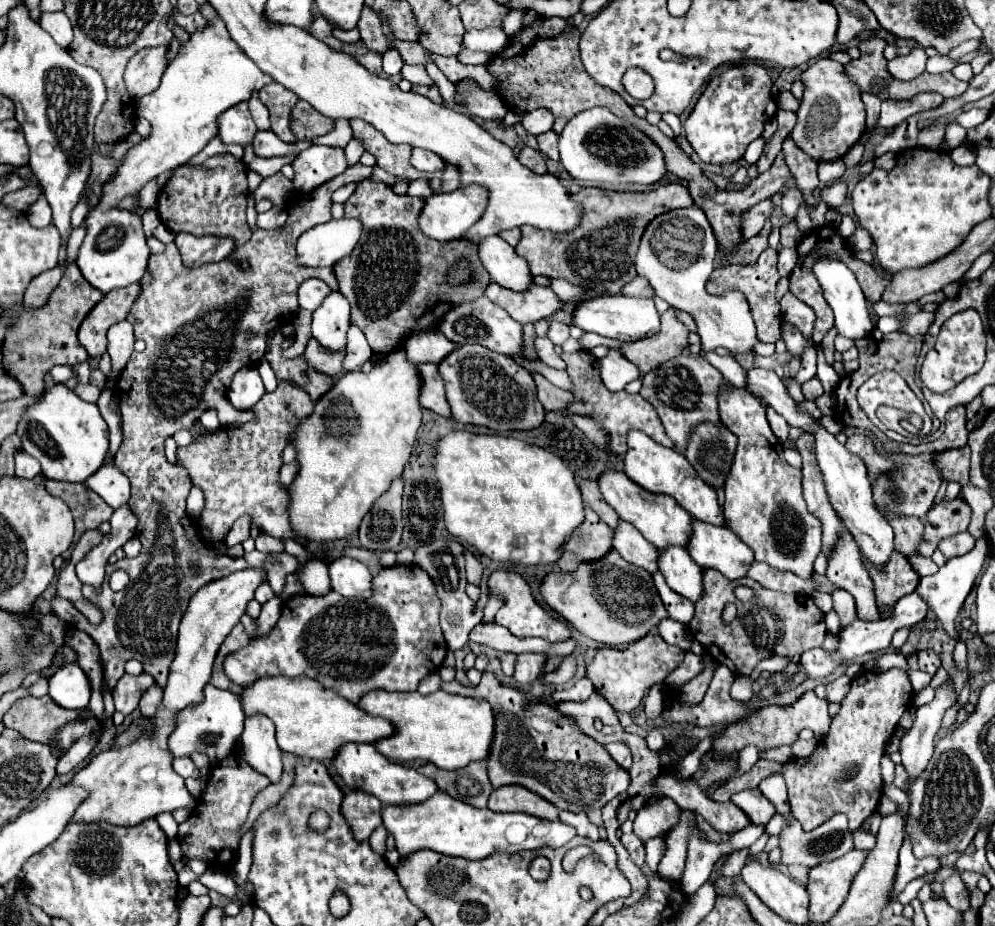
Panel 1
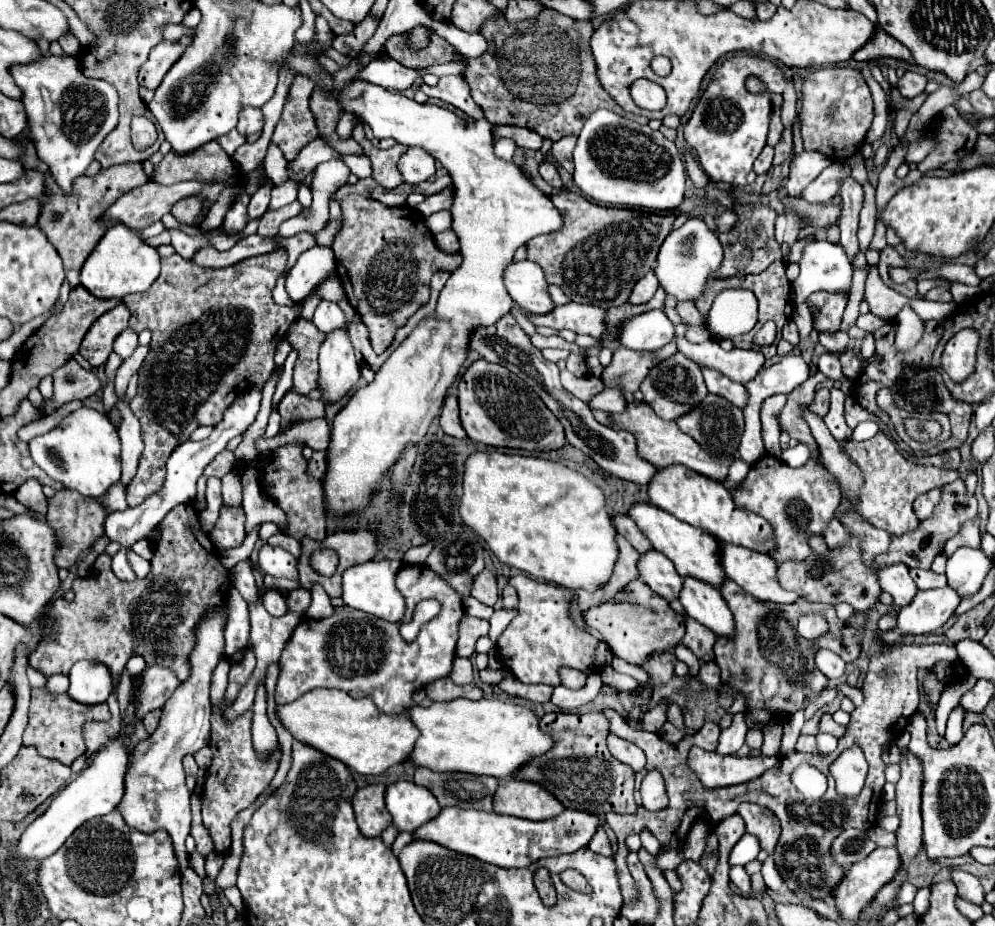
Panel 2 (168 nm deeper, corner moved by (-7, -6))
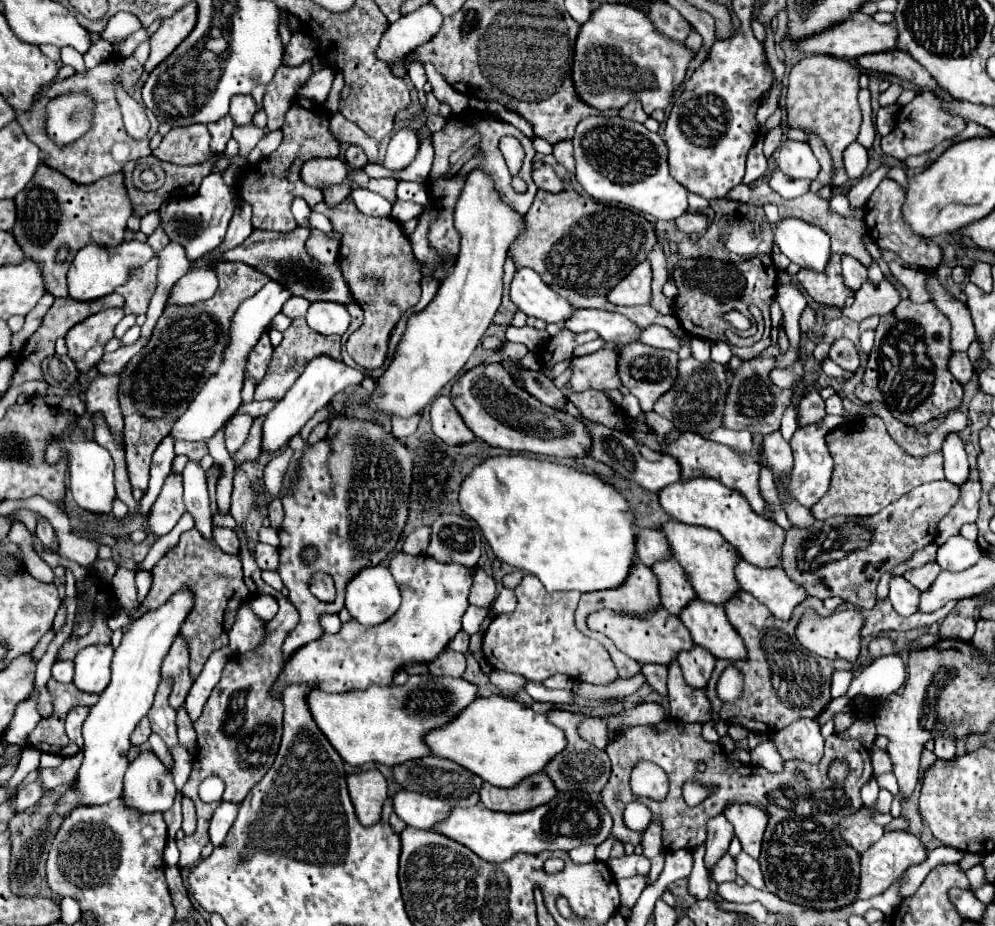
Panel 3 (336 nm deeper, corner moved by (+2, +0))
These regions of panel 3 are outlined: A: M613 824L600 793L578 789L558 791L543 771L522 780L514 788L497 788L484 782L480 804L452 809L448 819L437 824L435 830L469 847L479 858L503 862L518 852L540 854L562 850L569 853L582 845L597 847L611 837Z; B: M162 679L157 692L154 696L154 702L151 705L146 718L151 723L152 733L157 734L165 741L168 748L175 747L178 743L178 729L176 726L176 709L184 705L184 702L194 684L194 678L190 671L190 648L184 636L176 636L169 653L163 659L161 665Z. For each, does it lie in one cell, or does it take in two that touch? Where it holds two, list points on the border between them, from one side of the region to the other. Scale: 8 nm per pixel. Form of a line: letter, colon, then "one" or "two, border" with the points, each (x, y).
A: two, border (557, 790), (554, 796), (547, 802), (524, 811), (504, 812), (490, 809), (480, 803)
B: two, border (162, 677), (167, 676), (173, 682), (168, 701), (176, 708)

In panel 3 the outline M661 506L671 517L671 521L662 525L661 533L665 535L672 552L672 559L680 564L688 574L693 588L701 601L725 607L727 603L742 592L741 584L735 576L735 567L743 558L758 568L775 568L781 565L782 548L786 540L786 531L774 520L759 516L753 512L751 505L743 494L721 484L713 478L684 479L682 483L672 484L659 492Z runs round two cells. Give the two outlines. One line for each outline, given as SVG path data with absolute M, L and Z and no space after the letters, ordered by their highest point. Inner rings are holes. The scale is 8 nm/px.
M700 477L700 479L684 479L682 483L672 484L669 487L665 487L664 491L659 492L658 495L661 506L671 519L683 524L716 530L720 536L725 538L727 543L738 550L744 560L748 560L749 564L753 564L753 567L764 569L780 567L782 548L786 540L785 529L778 526L774 520L768 519L764 515L759 516L756 512L753 512L745 496L737 492L737 490L728 488L721 484L719 480Z
M675 519L662 525L672 552L672 559L680 564L688 574L693 588L701 601L725 607L727 603L742 592L741 584L735 576L735 567L742 559L735 547L727 543L719 532L709 528L683 524Z

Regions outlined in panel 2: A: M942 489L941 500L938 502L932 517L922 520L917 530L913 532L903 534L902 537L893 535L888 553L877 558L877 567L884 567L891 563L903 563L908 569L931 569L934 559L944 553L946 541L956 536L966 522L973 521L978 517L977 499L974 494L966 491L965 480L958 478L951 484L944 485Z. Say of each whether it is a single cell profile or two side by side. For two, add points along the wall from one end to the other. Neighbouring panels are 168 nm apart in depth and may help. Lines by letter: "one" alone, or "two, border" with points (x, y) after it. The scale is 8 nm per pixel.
A: one

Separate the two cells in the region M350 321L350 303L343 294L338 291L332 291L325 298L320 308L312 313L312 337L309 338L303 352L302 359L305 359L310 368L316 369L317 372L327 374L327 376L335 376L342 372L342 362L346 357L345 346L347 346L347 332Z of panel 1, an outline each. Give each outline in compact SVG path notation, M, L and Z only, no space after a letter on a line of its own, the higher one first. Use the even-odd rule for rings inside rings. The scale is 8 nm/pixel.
M332 291L312 313L312 338L330 352L345 351L350 321L350 303L343 294Z
M311 337L307 342L302 359L306 360L310 368L332 377L342 372L345 354L345 351L330 352L330 350L321 347L315 338Z

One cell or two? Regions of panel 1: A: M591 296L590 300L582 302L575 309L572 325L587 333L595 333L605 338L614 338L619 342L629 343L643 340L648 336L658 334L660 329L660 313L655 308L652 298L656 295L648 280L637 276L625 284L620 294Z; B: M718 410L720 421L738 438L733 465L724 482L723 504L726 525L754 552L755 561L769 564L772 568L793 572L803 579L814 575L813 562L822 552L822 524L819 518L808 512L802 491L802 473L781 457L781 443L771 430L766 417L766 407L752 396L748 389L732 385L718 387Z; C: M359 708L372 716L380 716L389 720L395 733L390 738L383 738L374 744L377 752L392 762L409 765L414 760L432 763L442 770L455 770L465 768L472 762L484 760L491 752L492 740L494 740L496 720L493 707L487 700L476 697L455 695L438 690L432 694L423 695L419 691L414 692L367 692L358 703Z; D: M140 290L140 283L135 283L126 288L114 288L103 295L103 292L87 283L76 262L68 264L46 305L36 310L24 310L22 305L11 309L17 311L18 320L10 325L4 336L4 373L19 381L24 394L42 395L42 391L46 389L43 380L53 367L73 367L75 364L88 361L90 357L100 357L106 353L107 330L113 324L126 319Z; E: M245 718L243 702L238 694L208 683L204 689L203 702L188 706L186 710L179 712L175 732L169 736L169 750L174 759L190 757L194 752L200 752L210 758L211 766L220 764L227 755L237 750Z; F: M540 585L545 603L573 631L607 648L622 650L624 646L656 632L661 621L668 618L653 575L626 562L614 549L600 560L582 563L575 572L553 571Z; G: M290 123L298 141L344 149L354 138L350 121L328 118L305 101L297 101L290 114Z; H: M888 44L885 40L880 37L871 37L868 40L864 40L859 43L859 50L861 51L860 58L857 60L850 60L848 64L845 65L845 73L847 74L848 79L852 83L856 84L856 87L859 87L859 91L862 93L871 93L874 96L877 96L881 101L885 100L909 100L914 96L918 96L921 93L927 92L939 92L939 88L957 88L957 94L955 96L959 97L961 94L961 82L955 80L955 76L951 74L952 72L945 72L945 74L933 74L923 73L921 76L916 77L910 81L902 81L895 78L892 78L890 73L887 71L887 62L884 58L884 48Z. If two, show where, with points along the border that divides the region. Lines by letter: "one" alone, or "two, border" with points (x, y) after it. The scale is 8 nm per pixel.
A: two, border (620, 294), (636, 297), (651, 298)
B: one
C: one
D: two, border (104, 295), (86, 314), (77, 330), (77, 339), (90, 356)
E: one
F: one
G: two, border (334, 120), (331, 129), (315, 137), (312, 141)
H: one

